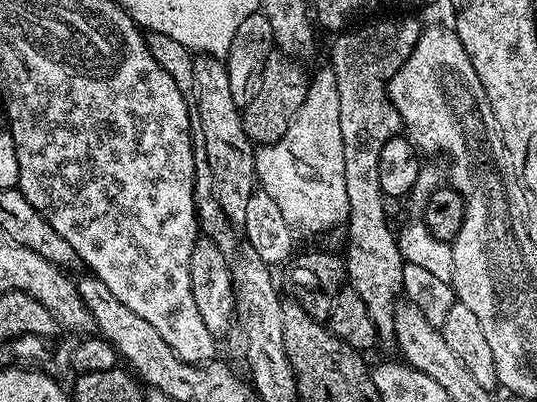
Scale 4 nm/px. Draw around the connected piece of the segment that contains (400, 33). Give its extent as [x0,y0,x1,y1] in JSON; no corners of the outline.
[329,18,423,339]

